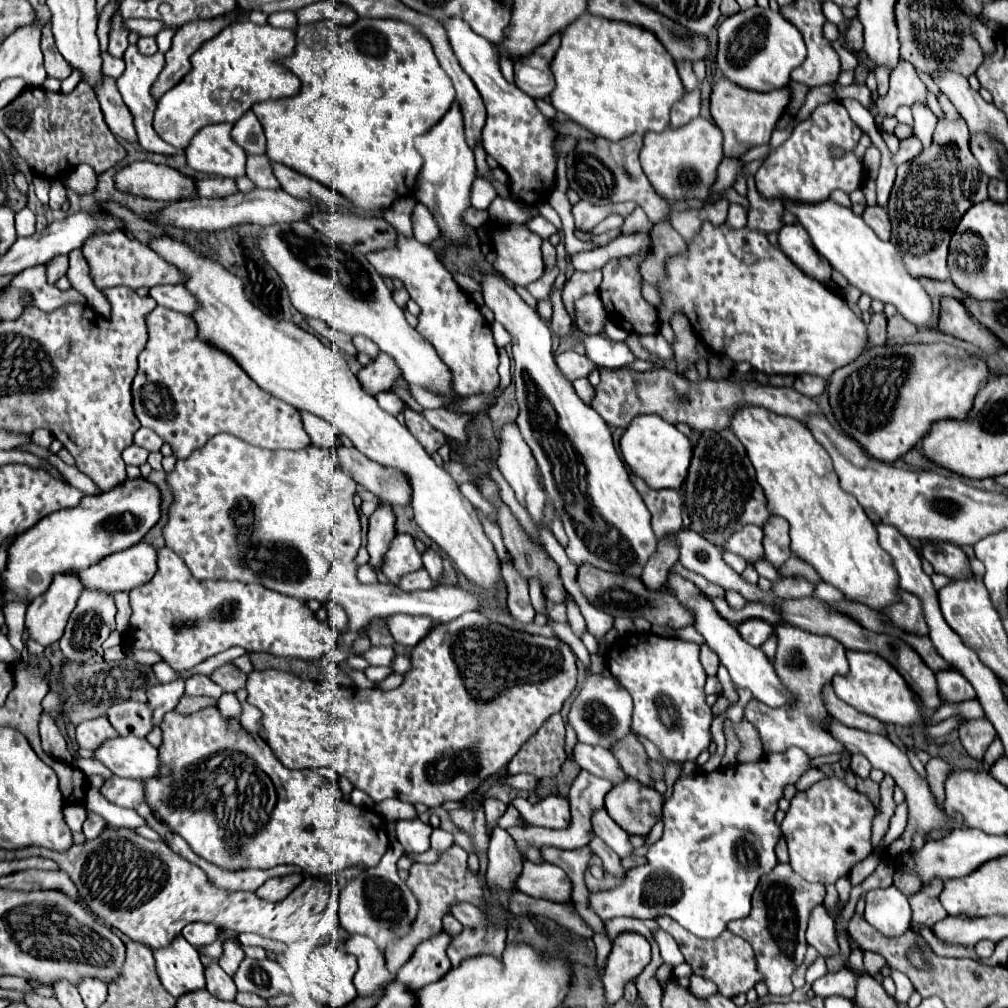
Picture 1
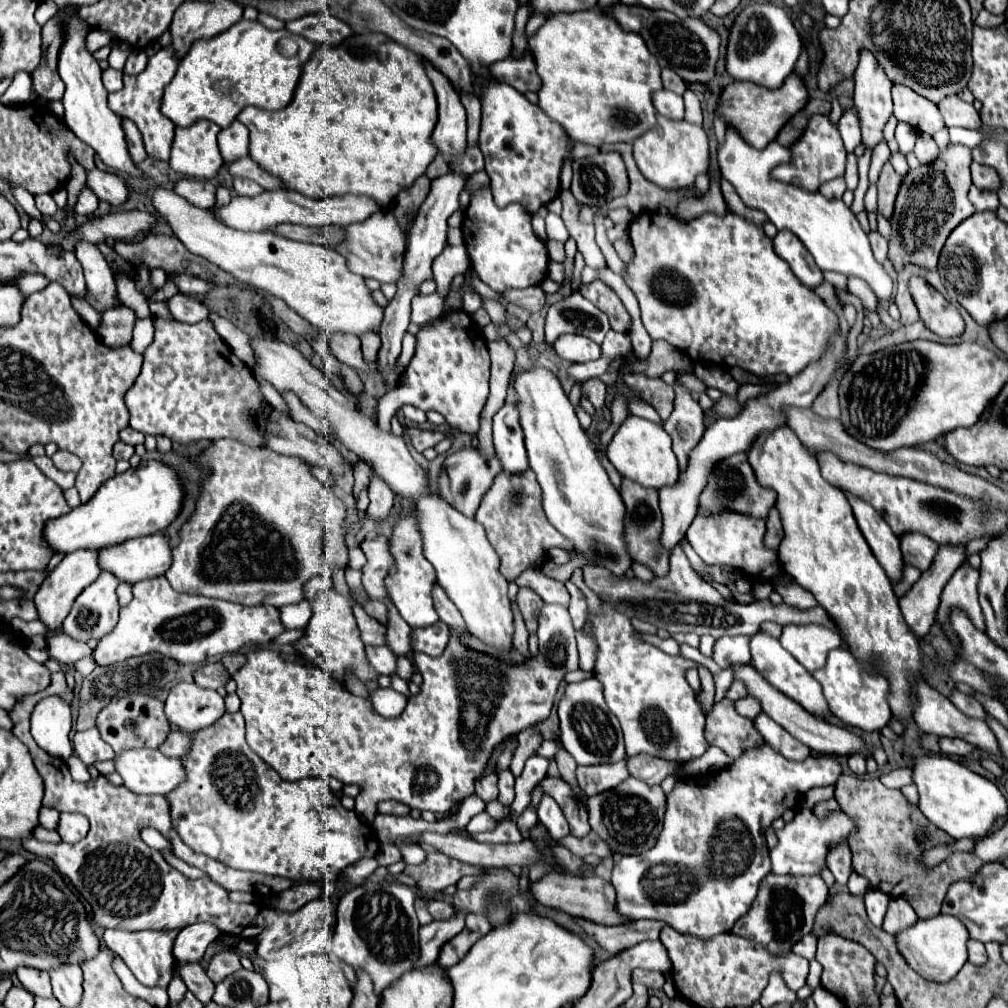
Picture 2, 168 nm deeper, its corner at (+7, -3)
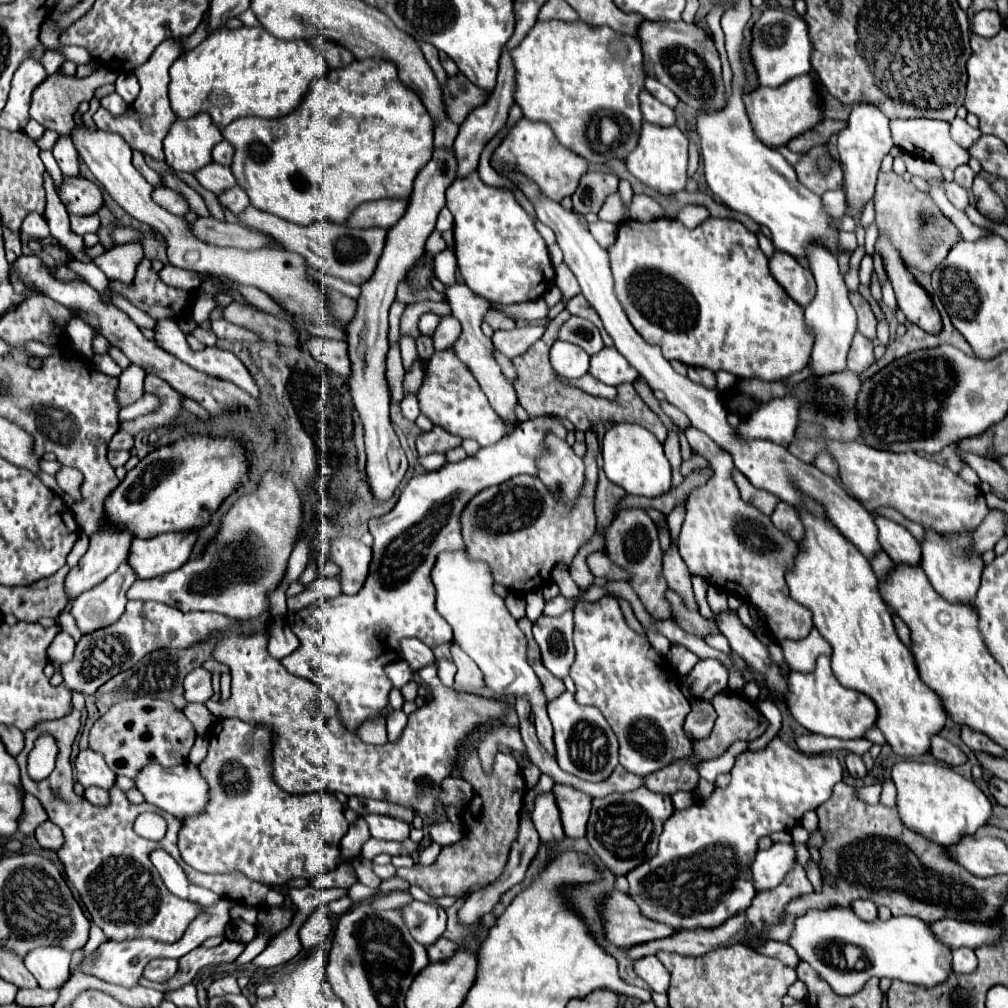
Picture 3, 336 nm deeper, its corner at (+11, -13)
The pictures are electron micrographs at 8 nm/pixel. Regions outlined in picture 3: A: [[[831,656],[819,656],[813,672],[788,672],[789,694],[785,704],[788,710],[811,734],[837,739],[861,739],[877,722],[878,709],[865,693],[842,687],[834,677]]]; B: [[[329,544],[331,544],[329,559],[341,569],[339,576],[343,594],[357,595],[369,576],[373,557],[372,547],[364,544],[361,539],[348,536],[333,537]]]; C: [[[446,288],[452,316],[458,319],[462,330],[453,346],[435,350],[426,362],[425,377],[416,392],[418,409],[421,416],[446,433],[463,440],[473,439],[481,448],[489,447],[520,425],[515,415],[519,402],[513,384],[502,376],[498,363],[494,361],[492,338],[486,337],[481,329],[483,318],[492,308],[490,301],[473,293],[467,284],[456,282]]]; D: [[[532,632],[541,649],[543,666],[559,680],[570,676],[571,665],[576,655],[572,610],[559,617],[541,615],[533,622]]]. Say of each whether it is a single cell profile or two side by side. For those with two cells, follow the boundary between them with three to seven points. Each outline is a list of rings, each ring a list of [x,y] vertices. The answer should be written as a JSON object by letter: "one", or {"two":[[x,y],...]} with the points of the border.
{"A":"one","B":"one","C":{"two":[[449,348],[468,366],[468,369],[490,406],[504,425],[507,433]]},"D":"one"}

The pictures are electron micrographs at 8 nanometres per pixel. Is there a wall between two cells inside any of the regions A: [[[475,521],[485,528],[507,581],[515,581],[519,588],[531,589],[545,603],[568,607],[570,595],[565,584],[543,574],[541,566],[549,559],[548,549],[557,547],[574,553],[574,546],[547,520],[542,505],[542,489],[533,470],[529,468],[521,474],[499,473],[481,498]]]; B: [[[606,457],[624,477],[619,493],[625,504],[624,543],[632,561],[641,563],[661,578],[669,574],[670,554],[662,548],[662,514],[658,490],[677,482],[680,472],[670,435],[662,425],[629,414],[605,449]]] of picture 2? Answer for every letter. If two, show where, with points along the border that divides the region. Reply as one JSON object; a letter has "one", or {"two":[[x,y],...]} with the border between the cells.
{"A":{"two":[[540,566],[535,565],[523,570],[513,580]]},"B":{"two":[[624,478],[629,478],[642,486],[658,489]]}}

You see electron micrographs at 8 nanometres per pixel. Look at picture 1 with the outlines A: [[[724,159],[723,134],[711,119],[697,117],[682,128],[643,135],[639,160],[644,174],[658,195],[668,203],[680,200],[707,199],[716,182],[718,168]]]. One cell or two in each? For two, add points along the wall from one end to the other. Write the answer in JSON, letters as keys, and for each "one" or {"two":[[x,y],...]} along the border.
{"A":"one"}

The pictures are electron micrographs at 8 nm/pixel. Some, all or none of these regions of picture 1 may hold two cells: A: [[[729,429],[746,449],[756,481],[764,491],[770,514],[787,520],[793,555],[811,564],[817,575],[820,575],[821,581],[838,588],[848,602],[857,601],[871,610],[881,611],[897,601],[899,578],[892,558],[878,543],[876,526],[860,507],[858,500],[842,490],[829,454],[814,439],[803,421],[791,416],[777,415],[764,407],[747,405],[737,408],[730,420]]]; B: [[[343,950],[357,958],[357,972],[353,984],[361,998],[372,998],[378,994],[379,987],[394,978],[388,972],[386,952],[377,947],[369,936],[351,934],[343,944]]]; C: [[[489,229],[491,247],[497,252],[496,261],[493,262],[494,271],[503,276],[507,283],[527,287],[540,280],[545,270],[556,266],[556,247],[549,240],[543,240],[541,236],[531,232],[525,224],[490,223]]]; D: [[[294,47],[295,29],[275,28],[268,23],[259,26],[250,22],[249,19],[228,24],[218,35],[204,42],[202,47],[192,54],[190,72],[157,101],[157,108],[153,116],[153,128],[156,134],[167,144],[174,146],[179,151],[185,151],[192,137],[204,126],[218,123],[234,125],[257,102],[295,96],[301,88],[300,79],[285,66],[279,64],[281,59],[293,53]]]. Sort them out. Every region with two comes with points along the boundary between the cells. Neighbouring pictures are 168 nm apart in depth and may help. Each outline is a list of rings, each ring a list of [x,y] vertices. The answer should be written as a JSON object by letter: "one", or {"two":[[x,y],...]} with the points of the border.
{"A":"one","B":"one","C":{"two":[[543,240],[540,251],[545,269]]},"D":"one"}

